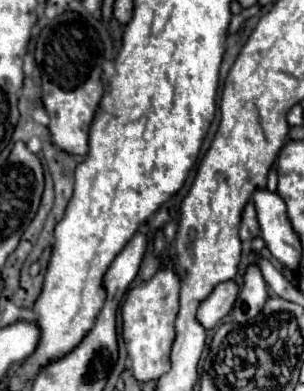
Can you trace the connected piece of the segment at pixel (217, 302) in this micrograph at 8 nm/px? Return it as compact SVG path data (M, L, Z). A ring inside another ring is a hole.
M224 281L214 287L214 291L200 303L196 319L204 329L212 329L222 317L226 317L238 297L238 287L234 281Z

